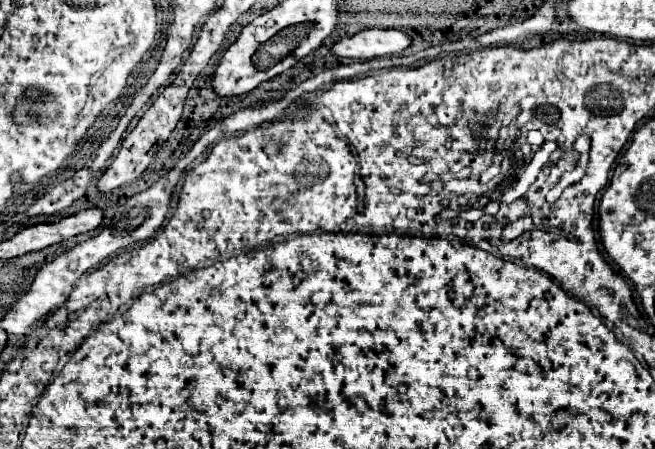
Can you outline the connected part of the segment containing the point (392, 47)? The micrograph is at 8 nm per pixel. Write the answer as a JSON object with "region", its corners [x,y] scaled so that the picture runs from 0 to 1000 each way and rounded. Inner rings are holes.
{"region":[[[551,67],[539,80],[527,80],[505,102],[505,120],[542,134],[566,134],[594,120],[612,120],[627,98],[627,85],[612,67]]]}

